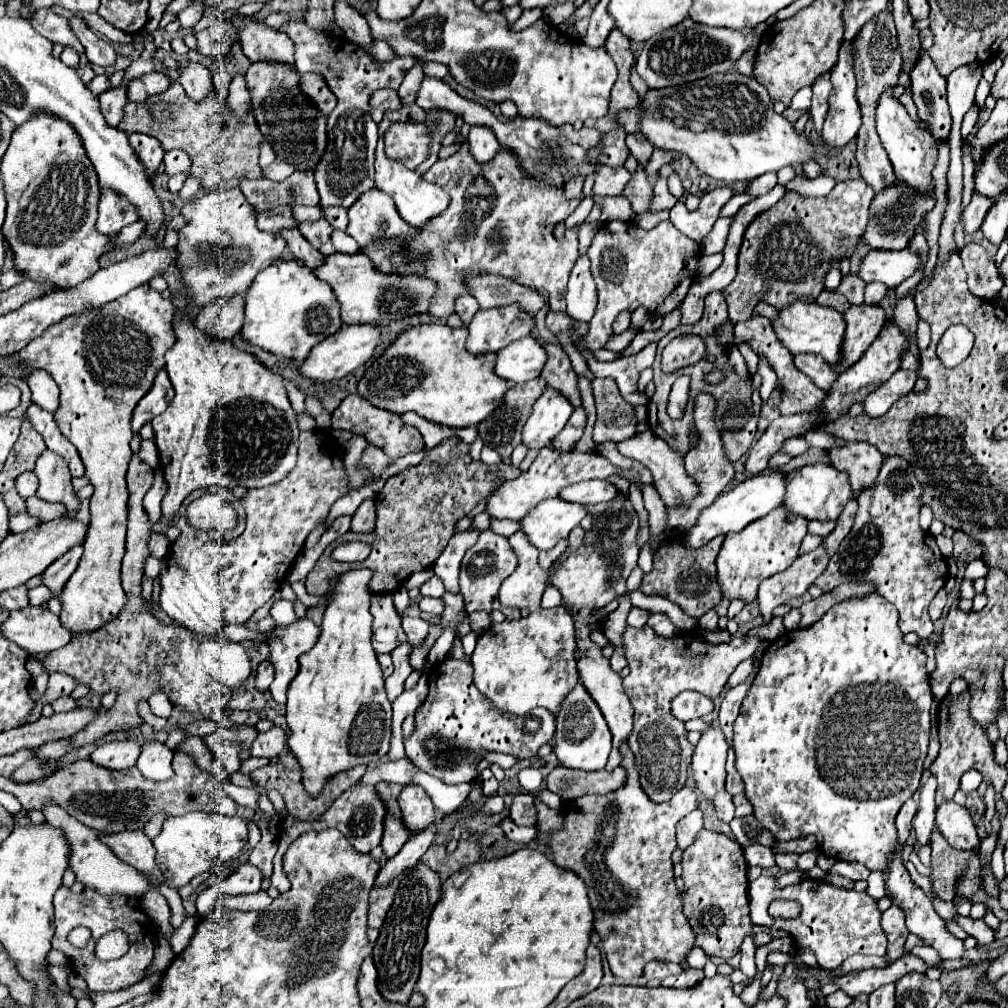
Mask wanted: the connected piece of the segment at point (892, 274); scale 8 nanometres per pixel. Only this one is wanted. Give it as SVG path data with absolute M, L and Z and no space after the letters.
M870 249L858 267L858 277L866 283L880 281L886 287L898 287L906 277L910 277L918 269L918 255L902 249L902 251L882 251Z

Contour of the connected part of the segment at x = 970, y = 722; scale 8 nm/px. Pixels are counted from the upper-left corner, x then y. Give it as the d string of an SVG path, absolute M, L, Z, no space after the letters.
M964 691L960 695L946 695L940 705L938 705L938 735L940 735L940 753L934 759L934 763L930 765L932 775L938 781L938 789L936 789L936 803L942 801L950 801L954 797L954 793L958 791L960 785L960 777L968 771L968 769L978 769L980 773L990 773L992 779L992 787L996 791L1002 791L1006 785L1006 769L994 763L994 749L992 743L986 737L986 731L982 731L982 727L978 727L974 723L974 719L968 713L968 701L970 701L970 693Z

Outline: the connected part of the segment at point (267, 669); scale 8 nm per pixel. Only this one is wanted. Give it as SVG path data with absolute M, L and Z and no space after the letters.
M262 661L262 663L258 665L256 675L254 675L254 681L256 681L256 689L258 689L260 693L266 693L266 691L270 689L270 683L272 683L272 679L274 679L272 673L274 673L274 671L272 671L272 667L270 667L268 661Z

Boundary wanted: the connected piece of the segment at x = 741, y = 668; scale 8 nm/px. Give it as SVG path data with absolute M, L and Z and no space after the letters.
M744 659L737 667L734 669L734 673L730 675L728 679L728 685L730 687L736 687L736 683L744 683L752 673L756 671L756 665L754 665L754 659Z

